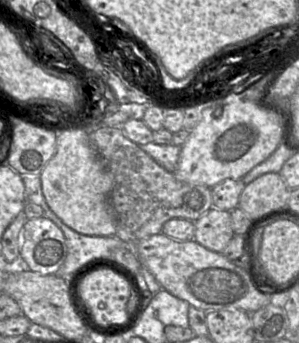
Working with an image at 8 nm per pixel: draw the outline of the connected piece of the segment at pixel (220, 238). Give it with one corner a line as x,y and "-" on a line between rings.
212,207
194,221
194,240
211,251
222,253
235,235
230,212

